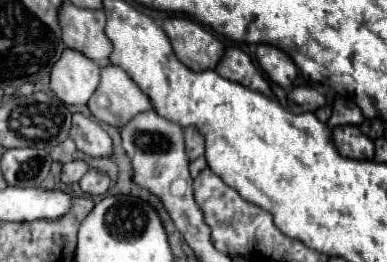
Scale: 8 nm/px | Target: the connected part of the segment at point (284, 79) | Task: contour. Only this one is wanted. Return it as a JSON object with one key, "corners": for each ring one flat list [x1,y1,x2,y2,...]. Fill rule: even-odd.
{"corners":[[260,44,256,50,256,58,262,70,268,74,268,78,282,88,290,88,294,78,298,76,296,64,290,60,290,56,286,56,286,52,282,52,276,46]]}

